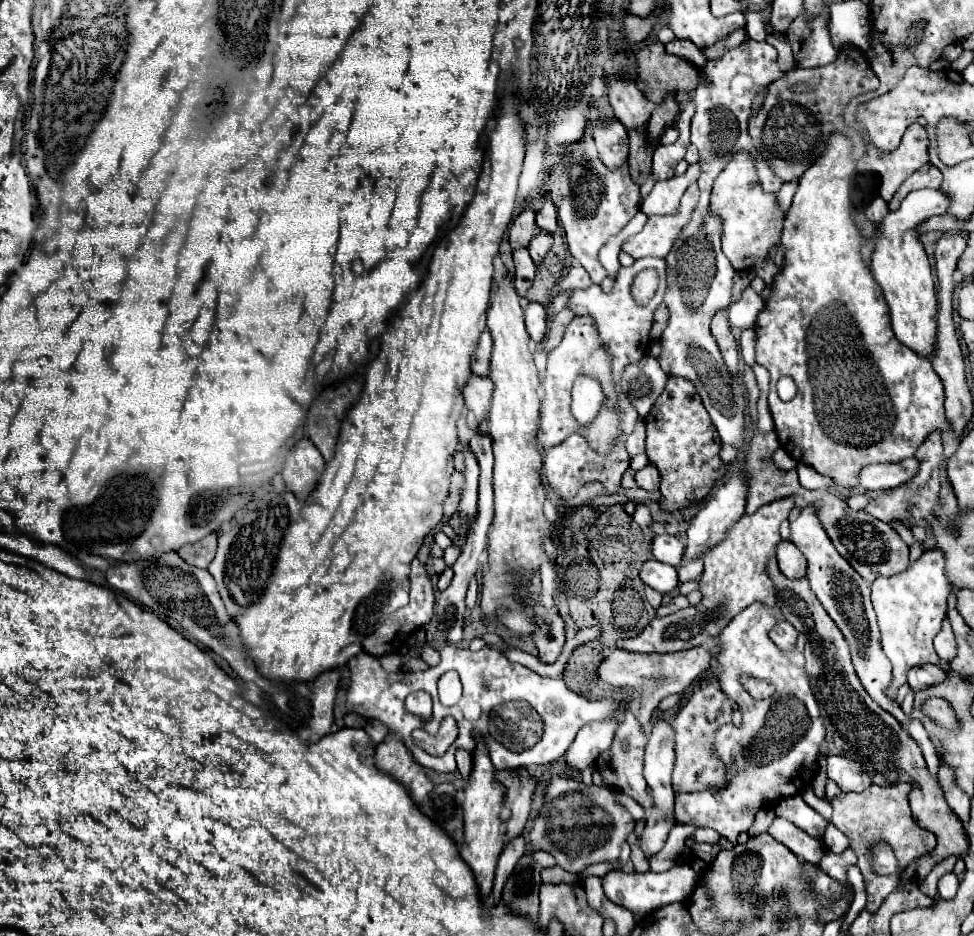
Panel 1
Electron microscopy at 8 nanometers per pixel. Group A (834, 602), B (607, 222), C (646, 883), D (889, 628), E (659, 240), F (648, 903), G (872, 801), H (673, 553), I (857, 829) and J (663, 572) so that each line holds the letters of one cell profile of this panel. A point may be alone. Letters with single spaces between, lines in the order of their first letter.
A
B
C F
D
E
G I
H
J

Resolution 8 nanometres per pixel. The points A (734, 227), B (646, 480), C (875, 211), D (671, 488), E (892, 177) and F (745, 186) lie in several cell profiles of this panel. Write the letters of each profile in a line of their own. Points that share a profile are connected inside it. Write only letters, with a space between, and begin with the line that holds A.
A F
B
C
D
E

